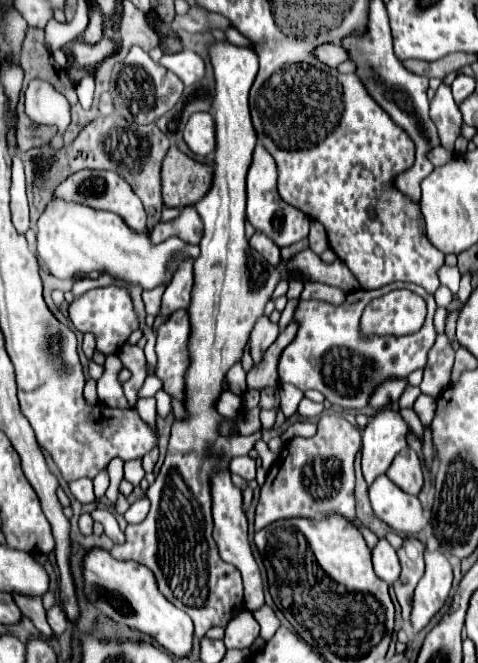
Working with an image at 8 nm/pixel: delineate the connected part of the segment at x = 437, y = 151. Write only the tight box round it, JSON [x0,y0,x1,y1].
[427,146,453,166]

